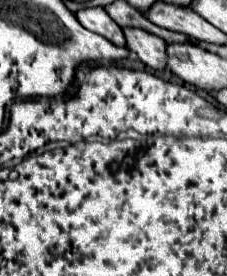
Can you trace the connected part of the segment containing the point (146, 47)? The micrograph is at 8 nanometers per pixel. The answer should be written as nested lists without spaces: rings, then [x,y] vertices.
[[[125,28],[125,38],[127,38],[127,48],[135,52],[145,66],[153,70],[167,70],[167,64],[165,64],[167,42],[163,42],[159,36],[149,34],[141,28]]]

